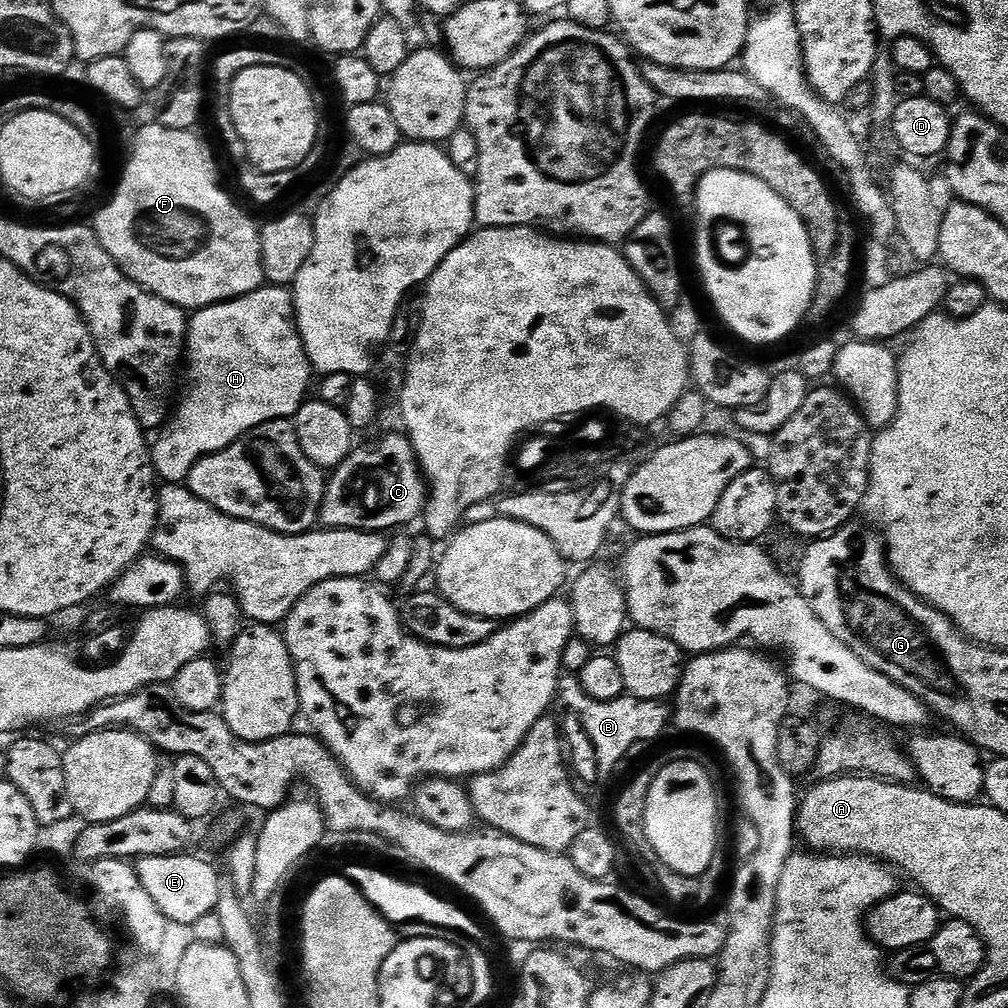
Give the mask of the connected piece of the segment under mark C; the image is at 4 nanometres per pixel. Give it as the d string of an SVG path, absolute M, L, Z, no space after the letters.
M407 435L384 436L373 448L357 447L337 468L331 469L324 489L324 501L320 507L319 523L324 528L349 528L359 532L391 533L391 528L400 528L411 520L419 521L430 495L426 477L412 449Z

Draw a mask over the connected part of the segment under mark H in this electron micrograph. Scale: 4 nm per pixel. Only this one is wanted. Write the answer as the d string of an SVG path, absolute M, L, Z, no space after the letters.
M265 286L245 296L199 309L189 319L186 341L188 385L184 393L182 388L170 419L159 429L157 436L160 437L150 448L152 467L161 481L170 484L187 481L190 470L202 457L226 450L238 438L266 422L295 417L296 411L309 399L308 387L314 377L300 331L296 329L295 315L294 296L287 287Z

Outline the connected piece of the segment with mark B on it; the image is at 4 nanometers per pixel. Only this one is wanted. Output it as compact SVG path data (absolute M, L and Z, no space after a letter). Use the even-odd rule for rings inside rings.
M572 674L565 675L558 685L558 708L561 713L570 712L572 714L570 718L576 718L580 730L584 732L592 748L594 754L592 786L604 782L607 776L623 762L624 755L635 744L658 739L663 734L664 727L670 724L670 708L665 701L643 700L625 694L610 702L598 702L582 690L579 679Z

